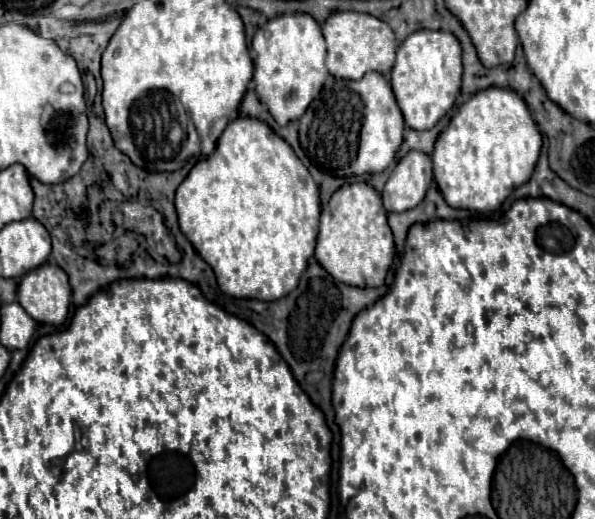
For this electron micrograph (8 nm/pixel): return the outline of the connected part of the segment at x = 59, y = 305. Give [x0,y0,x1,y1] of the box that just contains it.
[17,263,71,323]

